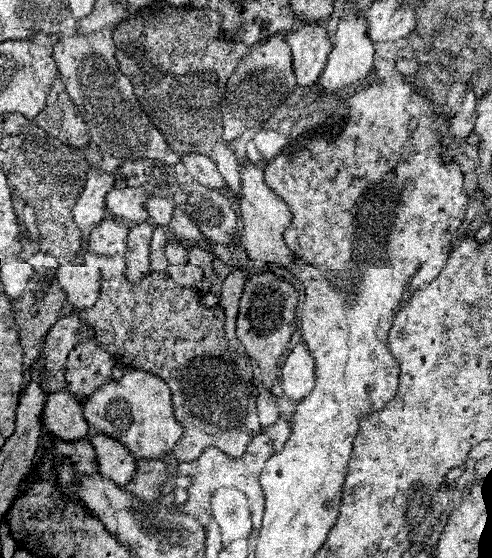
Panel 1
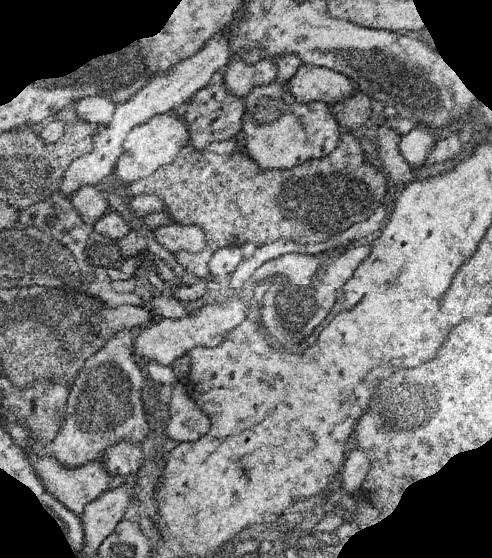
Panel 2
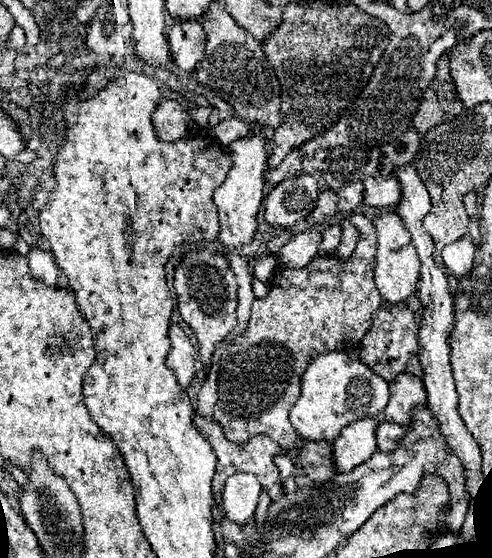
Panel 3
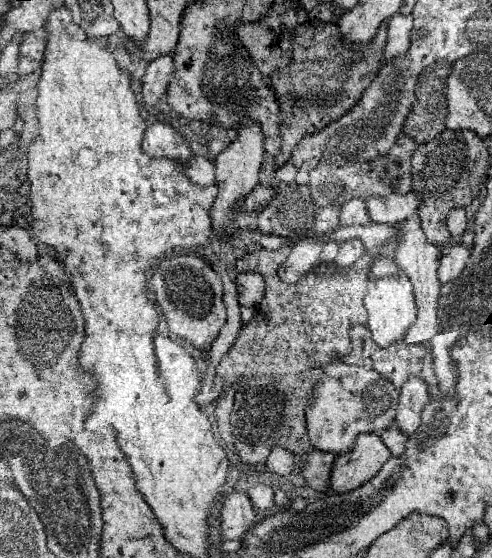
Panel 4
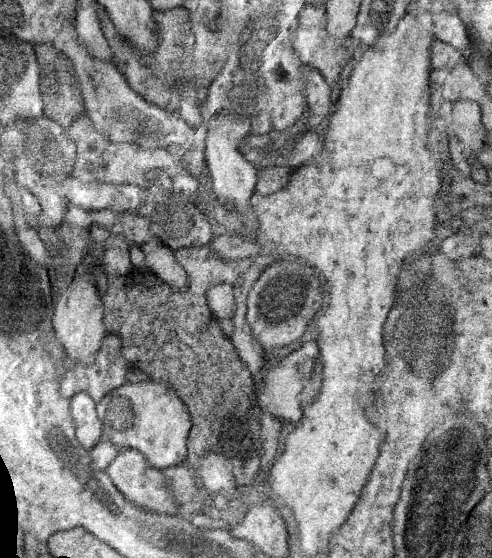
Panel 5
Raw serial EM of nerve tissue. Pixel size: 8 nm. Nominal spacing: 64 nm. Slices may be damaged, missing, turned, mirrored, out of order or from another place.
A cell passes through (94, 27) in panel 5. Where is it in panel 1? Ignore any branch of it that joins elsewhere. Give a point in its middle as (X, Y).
(81, 0)

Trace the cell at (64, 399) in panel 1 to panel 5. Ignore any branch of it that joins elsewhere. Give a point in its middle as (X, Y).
(88, 428)

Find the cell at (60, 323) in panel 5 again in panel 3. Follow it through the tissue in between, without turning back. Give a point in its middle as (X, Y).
(398, 269)

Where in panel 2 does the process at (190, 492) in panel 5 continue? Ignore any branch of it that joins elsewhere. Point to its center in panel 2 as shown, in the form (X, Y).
(352, 113)

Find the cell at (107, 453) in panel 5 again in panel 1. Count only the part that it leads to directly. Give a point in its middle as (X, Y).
(72, 545)

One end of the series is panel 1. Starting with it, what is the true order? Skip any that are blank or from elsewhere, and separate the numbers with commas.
1, 3, 2, 4, 5

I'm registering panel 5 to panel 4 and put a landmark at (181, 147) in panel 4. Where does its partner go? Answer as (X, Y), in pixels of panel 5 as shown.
(288, 156)

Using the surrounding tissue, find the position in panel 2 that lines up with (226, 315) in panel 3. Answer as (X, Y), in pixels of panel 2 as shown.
(283, 262)

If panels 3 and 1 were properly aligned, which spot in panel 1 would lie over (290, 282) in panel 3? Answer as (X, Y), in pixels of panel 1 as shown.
(185, 298)

